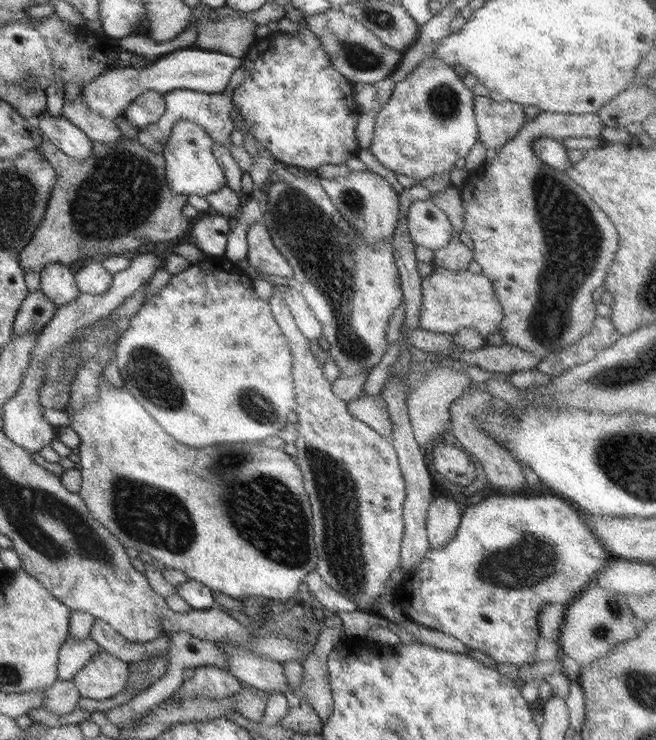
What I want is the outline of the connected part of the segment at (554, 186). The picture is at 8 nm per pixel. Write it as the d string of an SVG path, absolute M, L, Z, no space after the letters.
M541 111L532 121L527 121L510 142L497 150L496 158L490 164L483 162L469 172L467 180L459 188L464 210L463 230L474 243L473 260L482 267L481 274L492 283L503 308L499 332L506 343L538 358L568 349L593 329L597 313L592 294L596 288L605 285L608 266L614 260L614 250L618 248L618 232L590 195L567 172L548 166L534 154L531 142L540 137L561 141L580 137L596 141L601 139L604 126L603 120L594 113Z

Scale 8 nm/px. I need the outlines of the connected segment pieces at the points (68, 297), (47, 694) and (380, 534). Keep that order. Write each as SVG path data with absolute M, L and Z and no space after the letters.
M52 263L44 267L39 274L39 290L57 307L70 304L80 294L74 278L75 267L68 267L59 263Z
M56 679L52 686L44 690L44 708L62 716L74 712L78 708L81 696L73 679Z
M273 293L269 303L275 321L289 340L292 354L292 376L297 392L293 409L299 418L294 461L302 473L304 489L310 499L313 539L318 555L316 571L332 590L351 600L357 610L378 614L374 604L387 592L387 582L400 566L400 547L405 533L403 504L407 491L397 452L390 440L354 418L347 404L332 392L331 383L322 375L321 364L311 353L311 341L297 327L284 296Z

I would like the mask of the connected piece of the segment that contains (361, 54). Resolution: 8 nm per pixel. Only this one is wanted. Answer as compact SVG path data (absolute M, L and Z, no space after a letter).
M330 7L322 14L305 17L307 29L313 32L323 46L324 52L333 67L351 83L375 83L392 75L399 66L402 54L386 46L373 32L352 16L341 12L340 8Z

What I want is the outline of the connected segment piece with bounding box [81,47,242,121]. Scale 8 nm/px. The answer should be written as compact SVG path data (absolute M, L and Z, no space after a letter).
M195 47L178 49L165 56L150 60L148 67L114 68L100 78L88 83L81 92L84 104L96 114L114 121L119 114L132 104L144 91L158 91L161 95L176 89L195 90L206 94L227 92L226 86L232 73L241 66L242 58L223 55L216 51L203 51Z

